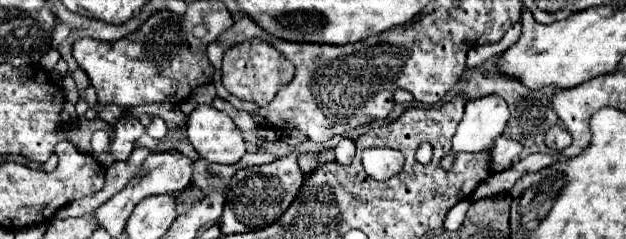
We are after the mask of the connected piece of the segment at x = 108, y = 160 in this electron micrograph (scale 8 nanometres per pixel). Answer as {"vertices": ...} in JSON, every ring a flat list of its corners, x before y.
{"vertices":[[97,130,93,134,93,138,91,138,91,150,93,150,95,158,101,160,101,164,105,168,109,168,115,162,115,158,109,156,109,134,105,130]]}

